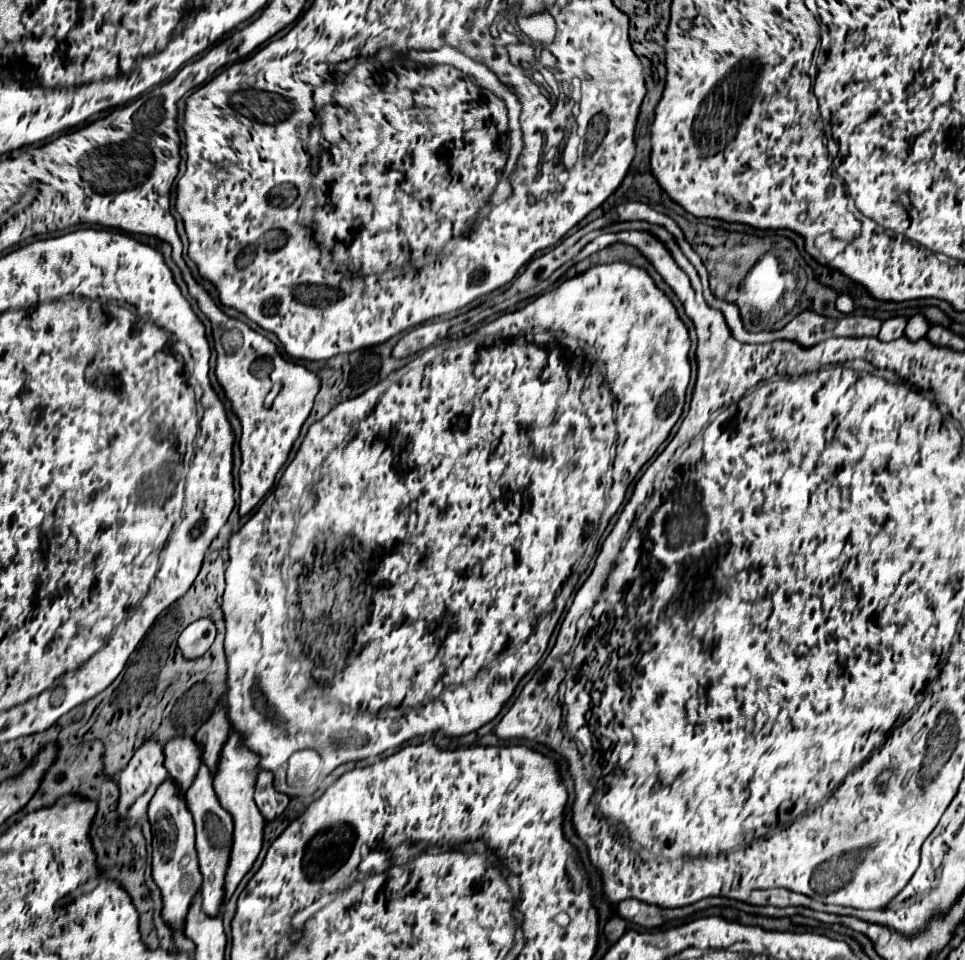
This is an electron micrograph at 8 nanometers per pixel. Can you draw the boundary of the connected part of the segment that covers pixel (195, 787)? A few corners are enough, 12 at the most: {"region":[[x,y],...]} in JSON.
{"region":[[200,764],[186,792],[196,824],[202,910],[216,916],[232,848],[232,820]]}

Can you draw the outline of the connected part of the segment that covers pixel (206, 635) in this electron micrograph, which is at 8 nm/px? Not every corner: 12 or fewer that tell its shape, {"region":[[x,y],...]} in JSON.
{"region":[[198,618],[178,638],[186,658],[200,658],[214,642],[216,626]]}

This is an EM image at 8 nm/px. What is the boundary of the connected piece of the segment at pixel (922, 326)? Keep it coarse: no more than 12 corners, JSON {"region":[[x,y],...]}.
{"region":[[922,314],[908,320],[904,336],[910,342],[926,336],[928,326]]}

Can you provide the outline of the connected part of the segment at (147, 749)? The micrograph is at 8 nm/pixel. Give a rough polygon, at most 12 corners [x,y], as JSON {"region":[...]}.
{"region":[[148,738],[120,772],[118,812],[136,824],[168,778],[158,740]]}

